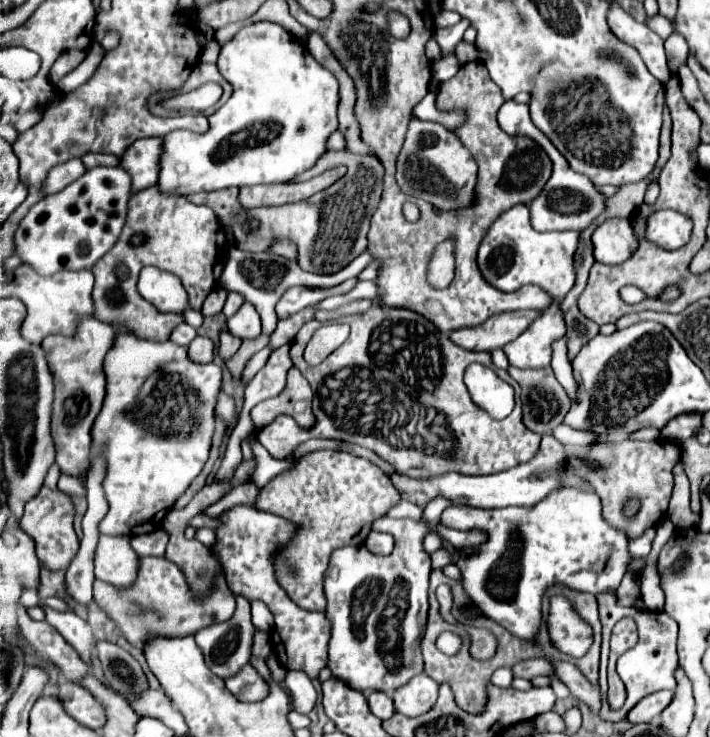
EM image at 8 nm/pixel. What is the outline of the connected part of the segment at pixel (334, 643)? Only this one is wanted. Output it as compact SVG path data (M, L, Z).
M387 515L376 519L372 530L395 537L395 549L389 557L379 558L365 546L335 549L330 557L323 581L327 599L325 615L331 623L329 667L335 677L353 689L393 691L423 671L419 643L427 623L427 587L431 573L430 554L421 545L423 537L433 531L455 548L462 549L483 543L485 535L477 531L463 533L444 525L428 526L425 521L391 519Z

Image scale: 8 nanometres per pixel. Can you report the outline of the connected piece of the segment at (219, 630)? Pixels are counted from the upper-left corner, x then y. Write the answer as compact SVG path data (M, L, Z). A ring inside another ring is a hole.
M237 595L237 611L235 615L225 621L225 623L217 623L217 625L211 625L207 629L201 629L197 635L195 635L195 641L199 645L199 649L203 651L205 655L205 663L207 667L221 679L227 679L227 677L233 677L235 673L239 673L239 669L243 665L249 663L249 657L251 657L251 645L253 645L253 623L251 623L251 611L249 611L249 601L245 597L239 597Z

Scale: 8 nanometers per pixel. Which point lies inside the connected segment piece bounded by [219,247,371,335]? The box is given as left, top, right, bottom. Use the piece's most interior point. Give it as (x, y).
(261, 279)

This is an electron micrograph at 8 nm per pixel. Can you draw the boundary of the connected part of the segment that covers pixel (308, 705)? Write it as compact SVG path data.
M287 671L285 675L285 683L293 695L293 709L299 713L309 713L315 705L317 693L311 685L311 679L307 677L307 673L303 671Z

